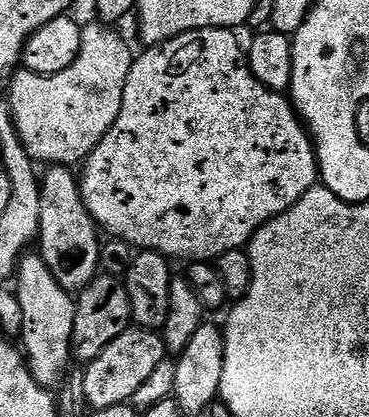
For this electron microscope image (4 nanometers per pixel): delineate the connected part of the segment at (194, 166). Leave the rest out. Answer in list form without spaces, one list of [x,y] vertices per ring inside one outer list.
[[[197,29],[191,33],[182,33],[179,37],[174,37],[171,41],[166,41],[163,45],[155,45],[147,48],[146,53],[138,53],[134,59],[132,71],[128,71],[128,83],[124,83],[124,103],[120,103],[120,115],[116,115],[116,123],[112,123],[112,127],[108,131],[108,135],[104,135],[104,139],[100,139],[100,143],[90,152],[90,156],[86,158],[80,169],[80,184],[82,186],[82,202],[88,207],[88,211],[94,217],[95,226],[99,230],[111,233],[114,237],[119,237],[122,241],[127,241],[130,245],[135,245],[135,250],[149,251],[151,253],[163,253],[168,259],[179,257],[185,263],[193,263],[196,261],[213,262],[220,255],[224,255],[224,251],[232,251],[233,249],[241,249],[249,246],[250,241],[254,237],[254,232],[264,223],[268,223],[273,217],[278,217],[286,211],[288,207],[292,207],[299,199],[319,184],[320,174],[318,172],[318,155],[314,151],[314,142],[310,140],[310,134],[303,122],[300,120],[289,96],[272,91],[268,87],[264,87],[264,83],[260,83],[256,79],[256,75],[252,75],[250,70],[250,62],[248,60],[247,50],[238,42],[239,34],[233,29]]]

